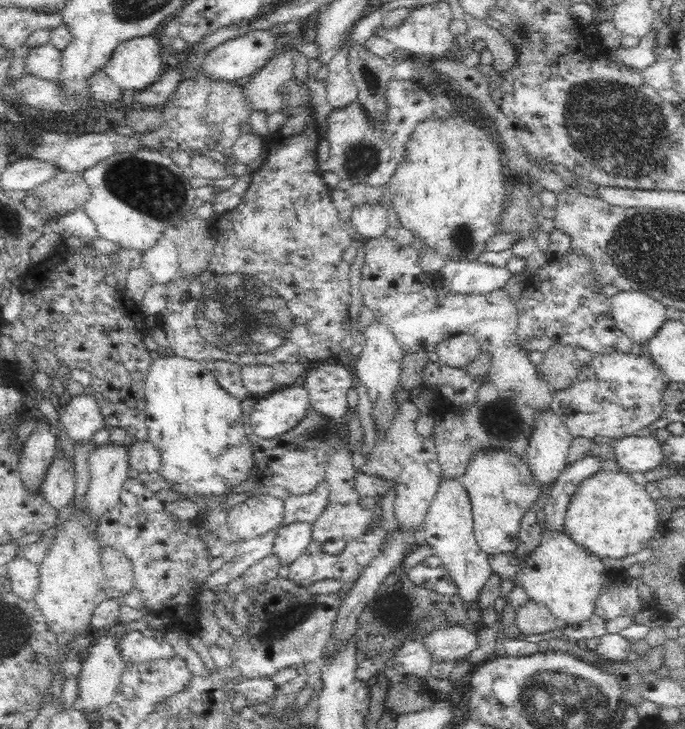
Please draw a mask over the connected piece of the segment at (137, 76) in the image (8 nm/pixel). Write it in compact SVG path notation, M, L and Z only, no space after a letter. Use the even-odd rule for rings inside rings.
M138 36L118 44L104 72L125 93L147 89L161 79L161 44L157 37Z

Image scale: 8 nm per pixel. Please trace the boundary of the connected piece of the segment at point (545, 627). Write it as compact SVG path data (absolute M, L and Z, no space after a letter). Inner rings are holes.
M532 599L524 606L520 606L515 613L515 624L519 632L525 635L544 634L562 627L561 622L552 615L550 609Z

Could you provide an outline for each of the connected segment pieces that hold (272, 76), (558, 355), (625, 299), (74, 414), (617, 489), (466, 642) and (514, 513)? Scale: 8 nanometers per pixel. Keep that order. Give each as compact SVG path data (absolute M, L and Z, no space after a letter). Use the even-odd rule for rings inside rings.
M281 48L258 71L245 81L247 101L258 114L260 111L274 113L281 111L283 97L280 88L294 76L294 55L290 48Z
M554 344L544 353L540 370L553 390L567 389L574 384L581 371L575 348L565 344Z
M620 291L608 299L616 327L638 344L650 340L667 320L666 306L644 292Z
M84 392L71 397L60 415L65 437L73 444L91 441L95 432L106 428L105 416L94 394Z
M601 470L578 486L565 514L564 531L600 559L632 556L642 548L647 550L646 544L657 531L660 512L656 504L630 474Z
M445 625L440 628L436 626L422 638L422 642L430 651L433 661L454 662L464 659L479 645L476 632L462 625Z
M504 449L479 451L460 480L470 496L474 534L480 550L488 556L516 550L522 517L536 504L540 494L525 458Z

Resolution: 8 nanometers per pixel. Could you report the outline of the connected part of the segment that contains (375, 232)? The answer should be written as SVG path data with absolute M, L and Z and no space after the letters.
M380 201L355 207L351 219L356 227L357 234L363 237L364 240L383 236L385 230L389 227L387 209Z

